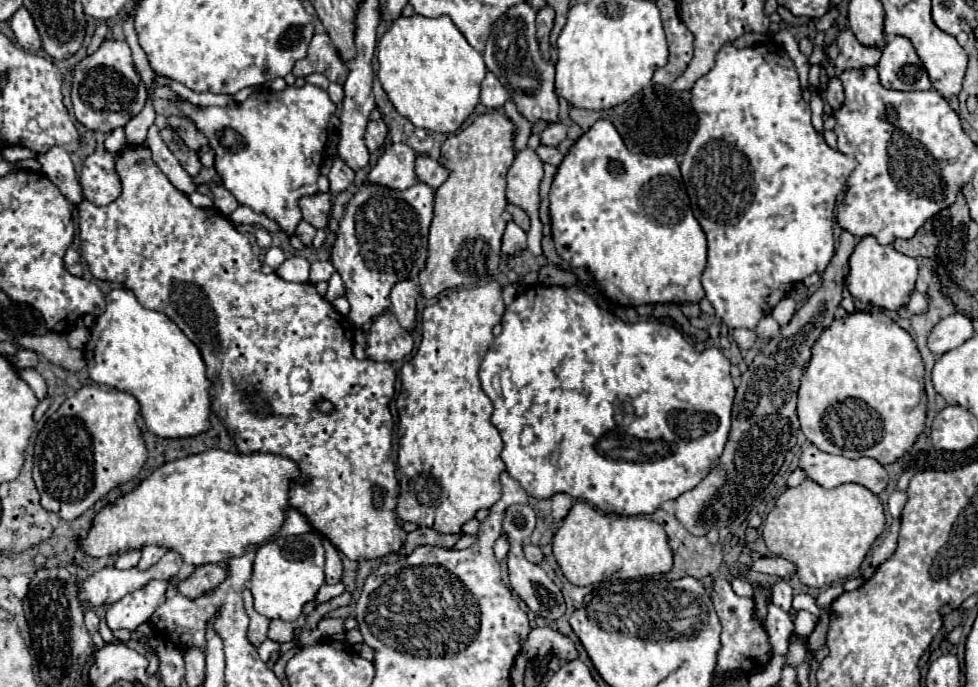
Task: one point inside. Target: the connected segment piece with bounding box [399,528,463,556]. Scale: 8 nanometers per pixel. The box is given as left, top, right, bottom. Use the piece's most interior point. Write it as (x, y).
(422, 536)

